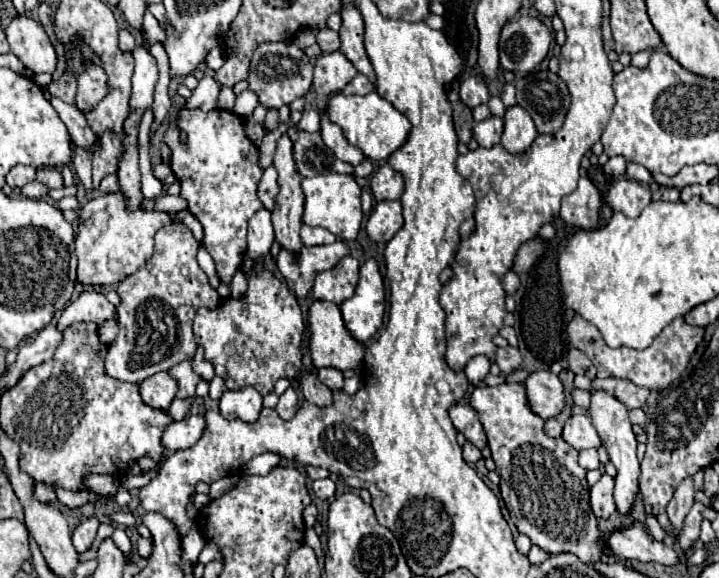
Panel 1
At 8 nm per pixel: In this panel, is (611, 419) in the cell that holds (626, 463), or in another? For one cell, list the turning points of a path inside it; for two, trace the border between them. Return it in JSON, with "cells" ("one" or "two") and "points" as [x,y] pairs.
{"cells":"one","points":[[625,461]]}

